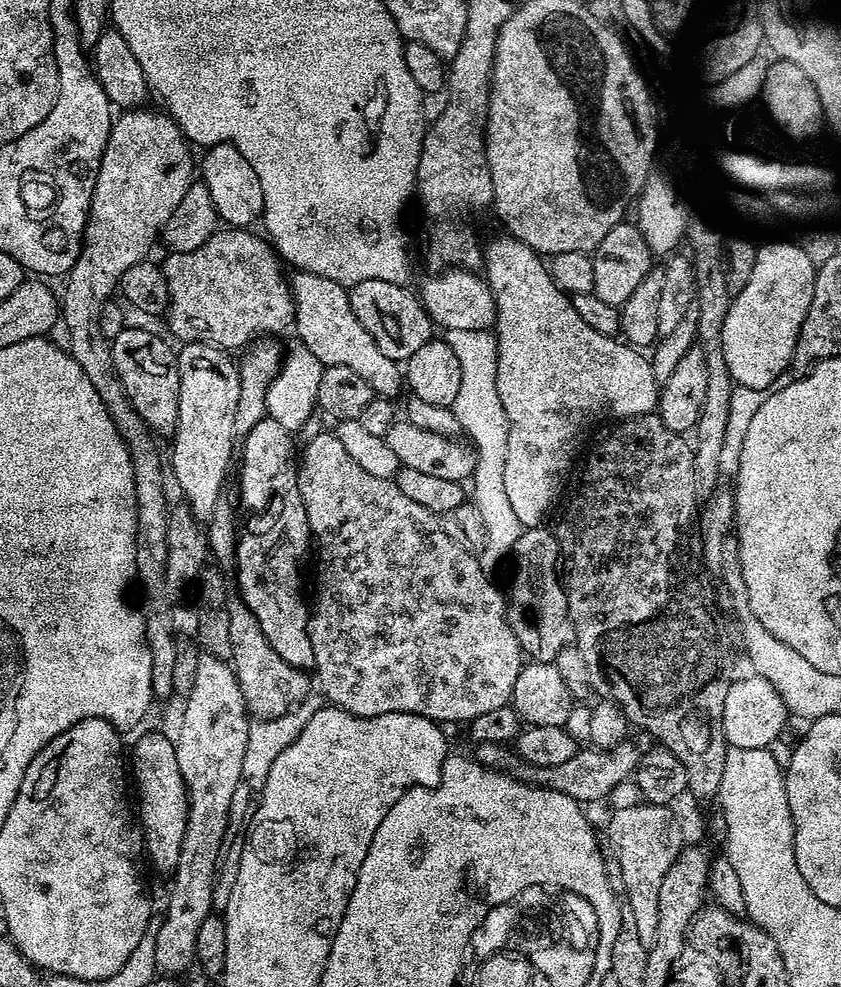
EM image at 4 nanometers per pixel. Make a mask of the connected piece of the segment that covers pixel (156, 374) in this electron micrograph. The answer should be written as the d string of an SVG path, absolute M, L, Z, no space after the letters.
M125 326L111 341L114 366L117 370L117 374L119 374L119 380L121 380L123 388L131 404L133 404L133 408L135 408L136 412L143 418L144 423L153 433L171 433L176 427L178 394L180 393L181 384L175 347L172 348L162 337L150 330L132 328L132 326Z

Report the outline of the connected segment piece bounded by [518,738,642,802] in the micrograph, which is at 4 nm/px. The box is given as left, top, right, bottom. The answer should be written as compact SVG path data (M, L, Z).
M625 738L620 744L607 750L593 746L581 747L562 766L553 768L539 768L533 764L521 763L518 771L519 779L535 784L542 788L553 788L570 798L587 802L587 800L600 800L603 796L608 796L619 784L624 784L633 779L637 766L640 765L642 748L636 744L631 744L631 739Z

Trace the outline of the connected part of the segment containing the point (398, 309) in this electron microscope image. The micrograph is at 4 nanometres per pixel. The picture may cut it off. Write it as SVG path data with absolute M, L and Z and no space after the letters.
M370 278L366 282L358 282L348 288L350 310L362 326L366 326L366 334L378 342L378 350L386 354L386 358L397 362L406 362L410 354L421 346L426 346L428 340L433 339L434 325L428 317L428 311L420 303L420 297L411 287L382 282L378 278Z

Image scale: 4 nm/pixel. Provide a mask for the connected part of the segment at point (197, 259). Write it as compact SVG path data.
M231 226L221 227L219 230L212 233L212 237L206 242L202 242L202 246L198 246L196 250L189 252L168 252L165 255L165 260L162 260L164 269L164 277L166 278L166 286L168 287L168 307L166 309L166 317L168 316L168 328L174 335L180 339L180 342L191 342L201 340L204 344L217 344L222 349L237 350L243 349L245 346L252 343L253 340L265 334L280 334L284 327L293 323L296 315L296 304L292 301L292 290L289 281L286 279L286 272L282 267L282 261L273 245L269 243L263 235L255 236L255 231L246 228L233 228Z

